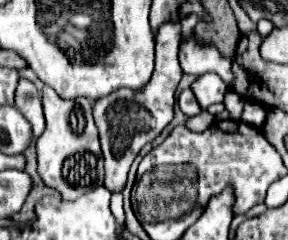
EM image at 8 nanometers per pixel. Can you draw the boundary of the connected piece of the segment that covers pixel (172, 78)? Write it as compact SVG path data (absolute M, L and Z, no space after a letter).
M180 21L176 23L164 23L160 25L160 31L156 33L156 69L150 79L150 83L140 89L118 89L106 97L100 97L94 101L94 121L100 131L100 145L106 161L106 183L108 191L122 193L126 187L128 171L140 149L154 141L162 129L174 119L174 95L176 87L182 79L182 69L178 63L178 47L180 47Z

